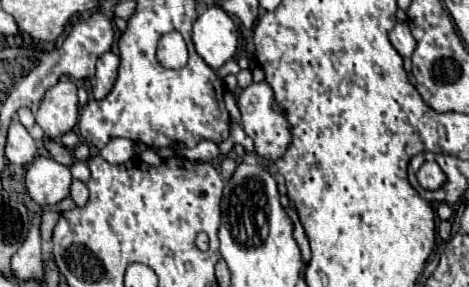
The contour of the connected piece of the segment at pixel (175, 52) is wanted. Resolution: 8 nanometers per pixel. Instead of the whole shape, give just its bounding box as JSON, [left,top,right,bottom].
[157,34,187,68]

